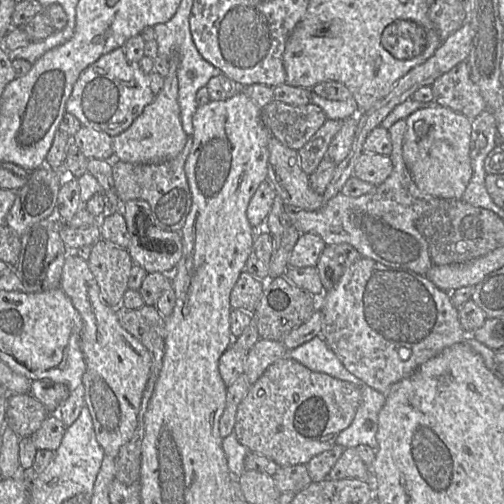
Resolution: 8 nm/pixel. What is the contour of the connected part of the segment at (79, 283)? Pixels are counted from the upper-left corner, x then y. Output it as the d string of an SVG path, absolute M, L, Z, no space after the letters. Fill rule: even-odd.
M73 251L64 261L60 288L70 298L83 321L80 345L86 364L82 378L85 406L91 414L99 445L105 455L116 458L137 426L137 414L150 375L151 357L147 349L121 326L115 309L102 301L88 262Z

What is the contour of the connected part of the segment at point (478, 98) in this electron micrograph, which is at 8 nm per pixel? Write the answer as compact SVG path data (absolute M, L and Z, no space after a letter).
M463 61L438 77L431 85L434 101L473 120L486 110L480 89L470 78L469 66Z

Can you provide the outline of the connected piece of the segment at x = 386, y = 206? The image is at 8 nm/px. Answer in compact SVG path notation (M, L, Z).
M401 119L388 129L392 143L389 157L393 169L389 177L373 192L360 197L348 197L339 193L316 211L287 208L286 215L290 225L300 234L311 233L320 236L326 245L347 243L353 246L362 257L425 276L433 263L428 243L417 230L415 222L422 214L437 209L440 198L422 192L404 162L403 138L406 125L406 120Z

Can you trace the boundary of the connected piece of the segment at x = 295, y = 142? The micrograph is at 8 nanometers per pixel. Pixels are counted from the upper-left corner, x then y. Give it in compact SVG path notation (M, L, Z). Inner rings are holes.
M276 100L261 108L260 118L272 137L295 151L300 150L327 120L323 110L312 103L292 106Z

